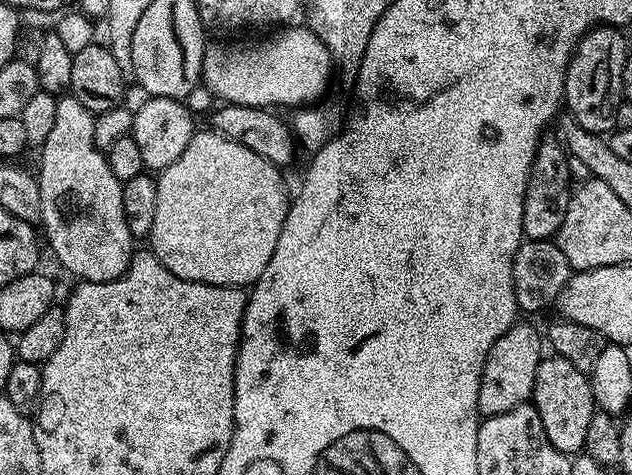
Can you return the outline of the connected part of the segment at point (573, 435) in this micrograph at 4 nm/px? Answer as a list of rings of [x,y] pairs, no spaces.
[[[556,354],[546,355],[535,374],[531,402],[539,410],[539,418],[543,418],[543,430],[547,430],[547,438],[555,450],[577,454],[584,449],[587,426],[595,411],[593,387],[589,385],[586,373],[575,370],[567,358]]]

